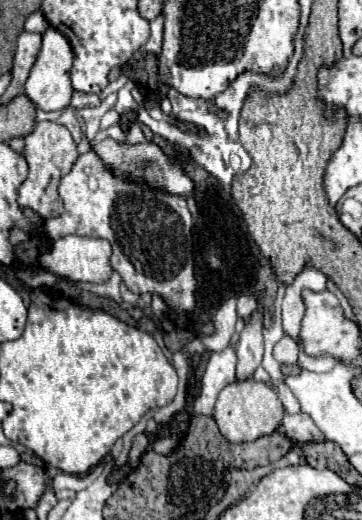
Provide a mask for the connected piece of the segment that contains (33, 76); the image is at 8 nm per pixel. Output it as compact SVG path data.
M52 26L42 34L42 50L30 70L30 76L24 84L26 96L32 100L32 104L44 112L54 112L54 110L64 110L70 104L72 98L72 84L70 84L70 68L72 68L72 48L68 40L56 32Z

